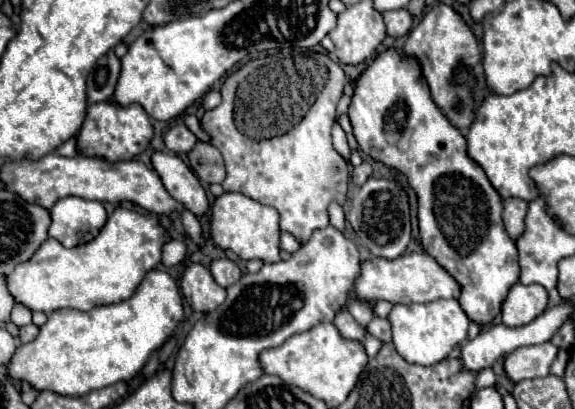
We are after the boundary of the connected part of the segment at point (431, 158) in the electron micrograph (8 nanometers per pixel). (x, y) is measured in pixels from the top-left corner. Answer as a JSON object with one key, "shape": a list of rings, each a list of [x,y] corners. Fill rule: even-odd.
{"shape":[[[388,48],[378,54],[376,60],[356,80],[348,118],[364,154],[390,168],[402,170],[408,176],[410,186],[418,194],[420,242],[424,252],[438,260],[438,264],[442,264],[442,268],[446,268],[446,272],[458,280],[462,288],[458,302],[466,316],[478,326],[490,324],[500,314],[502,300],[506,298],[510,286],[518,282],[520,268],[516,246],[514,240],[506,236],[502,226],[502,198],[498,192],[494,192],[494,186],[488,182],[480,164],[470,160],[462,132],[454,128],[436,108],[430,88],[426,88],[426,80],[422,80],[422,68],[418,68],[418,60],[414,60],[414,56],[402,56],[402,52],[396,48]]]}

